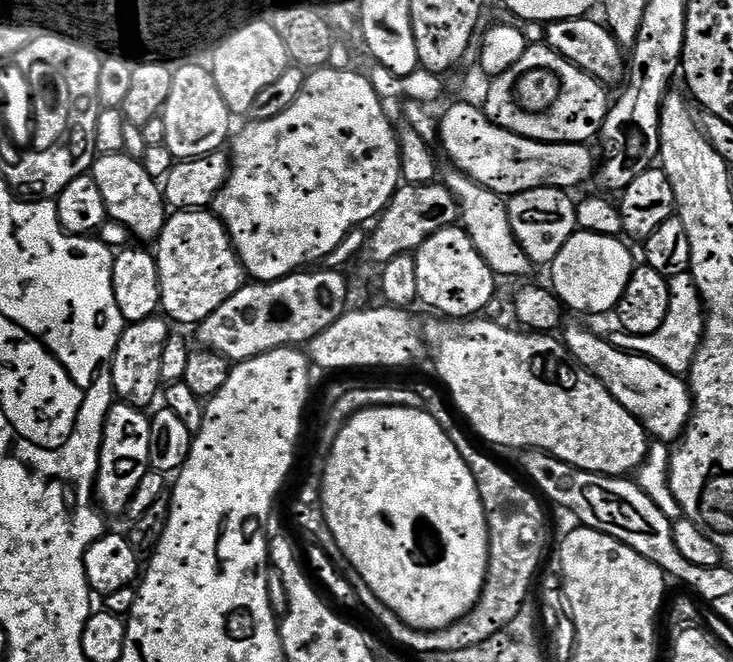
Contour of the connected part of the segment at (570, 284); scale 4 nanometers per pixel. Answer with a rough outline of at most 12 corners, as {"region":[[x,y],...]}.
{"region":[[577,230],[549,265],[567,309],[610,313],[635,270],[623,239]]}

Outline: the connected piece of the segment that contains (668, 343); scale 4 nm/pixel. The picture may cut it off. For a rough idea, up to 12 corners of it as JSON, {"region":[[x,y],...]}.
{"region":[[691,271],[670,280],[660,331],[610,339],[623,352],[684,374],[704,336]]}

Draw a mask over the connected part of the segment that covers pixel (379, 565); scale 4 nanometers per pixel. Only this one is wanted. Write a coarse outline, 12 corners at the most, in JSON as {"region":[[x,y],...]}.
{"region":[[423,407],[361,408],[324,521],[423,632],[488,573],[474,469]]}

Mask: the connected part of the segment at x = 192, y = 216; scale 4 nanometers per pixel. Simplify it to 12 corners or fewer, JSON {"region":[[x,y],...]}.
{"region":[[173,211],[154,255],[169,321],[246,284],[215,211]]}

